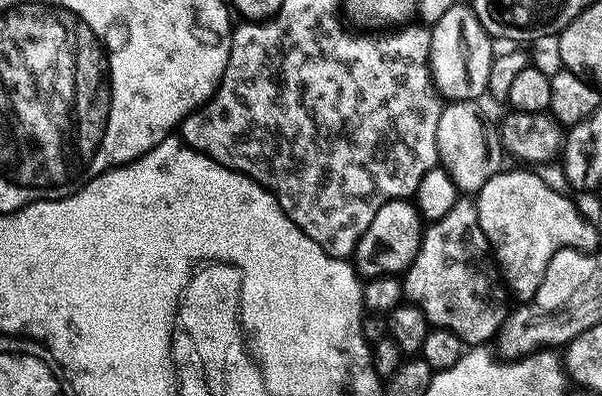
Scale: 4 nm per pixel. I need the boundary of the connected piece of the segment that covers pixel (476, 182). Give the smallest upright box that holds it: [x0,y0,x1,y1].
[438,100,506,193]

